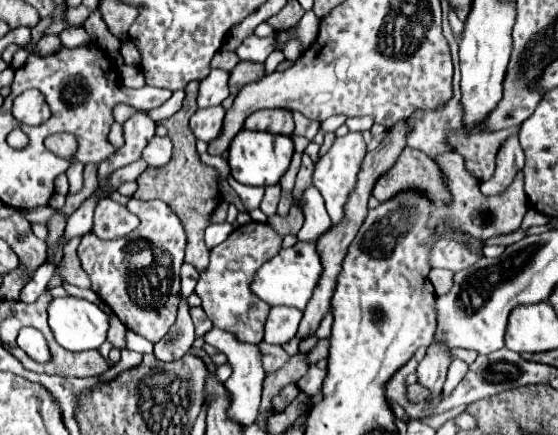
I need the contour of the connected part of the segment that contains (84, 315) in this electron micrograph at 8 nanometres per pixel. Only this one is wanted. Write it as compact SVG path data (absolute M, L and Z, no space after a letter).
M65 297L51 301L49 327L61 347L89 351L99 349L107 341L109 317L89 301Z

